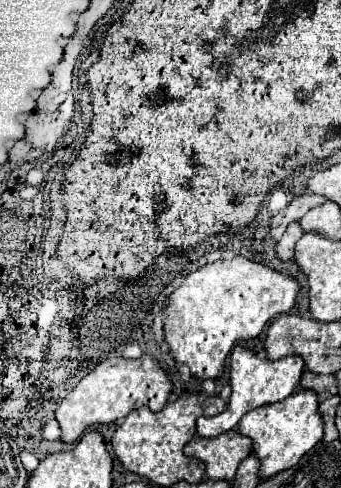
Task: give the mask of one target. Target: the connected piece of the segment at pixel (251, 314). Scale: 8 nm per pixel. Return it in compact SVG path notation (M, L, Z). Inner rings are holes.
M242 255L230 261L214 261L190 273L168 297L163 316L166 343L174 359L188 365L192 375L202 379L220 377L232 347L240 341L254 339L270 319L290 311L298 293L300 283L292 275Z

